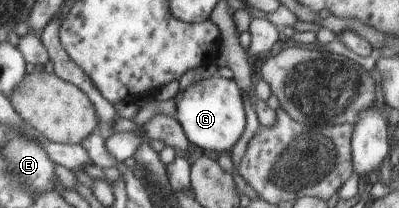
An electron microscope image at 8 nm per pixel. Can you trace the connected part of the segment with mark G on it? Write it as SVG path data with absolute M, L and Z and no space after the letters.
M214 75L211 78L190 83L174 97L176 115L188 141L204 151L230 151L246 129L246 109L242 101L242 93L234 79L221 78Z

